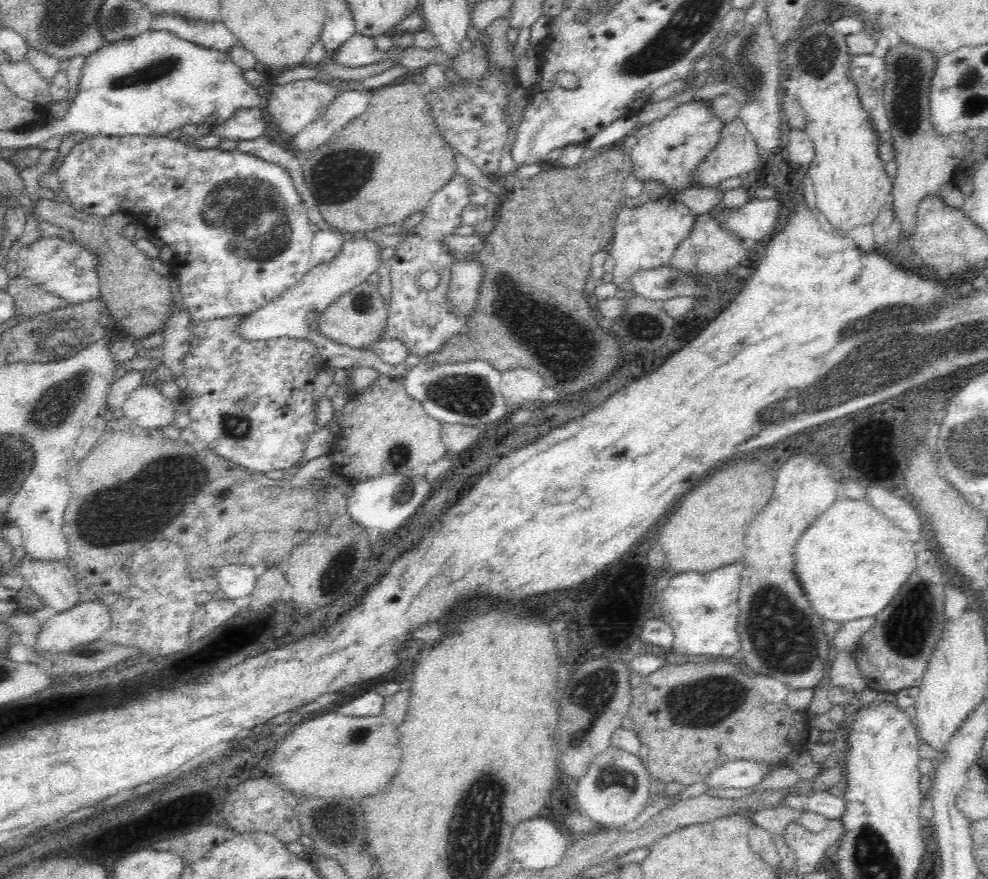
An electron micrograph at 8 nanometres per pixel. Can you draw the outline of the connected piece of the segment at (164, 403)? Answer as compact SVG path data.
M140 385L122 404L119 414L147 429L164 428L174 422L175 402L162 396L155 387Z

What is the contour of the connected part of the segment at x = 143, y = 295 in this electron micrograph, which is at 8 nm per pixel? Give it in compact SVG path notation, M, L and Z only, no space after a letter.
M62 190L56 191L52 199L41 198L36 201L34 211L50 225L74 233L75 240L99 258L100 299L112 318L112 324L137 338L161 329L174 305L170 297L170 276L157 274L153 270L153 259L138 250L135 241L122 237L124 227L130 224L142 227L142 223L122 212L104 218L79 212Z

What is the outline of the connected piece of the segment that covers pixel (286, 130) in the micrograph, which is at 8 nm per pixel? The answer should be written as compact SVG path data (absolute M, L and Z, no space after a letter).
M326 78L300 79L284 83L283 85L273 85L268 94L268 105L266 110L270 114L272 124L277 132L286 136L297 135L302 128L312 124L318 116L322 116L328 108L328 104L340 94L340 88L331 86Z

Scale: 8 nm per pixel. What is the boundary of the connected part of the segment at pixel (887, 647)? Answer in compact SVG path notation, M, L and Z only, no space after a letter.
M930 549L916 552L918 555L917 567L910 575L910 578L898 589L894 600L884 610L875 616L875 623L872 628L862 638L860 638L854 657L857 660L857 667L862 673L864 685L878 693L896 694L899 690L912 687L920 687L928 660L932 656L932 651L940 636L942 628L946 624L945 620L945 585L946 579L941 571L941 558L936 560L936 550Z

